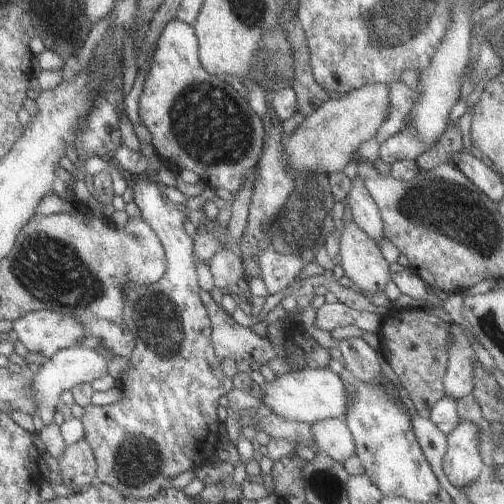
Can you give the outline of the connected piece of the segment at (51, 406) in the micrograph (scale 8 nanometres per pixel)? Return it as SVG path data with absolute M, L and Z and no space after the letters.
M85 346L67 347L55 354L51 355L49 360L44 360L34 370L29 384L27 384L27 392L25 396L35 404L37 415L44 424L53 421L53 413L55 410L55 402L59 401L60 393L63 390L70 389L73 385L79 383L90 383L107 373L107 359L100 355L98 350Z

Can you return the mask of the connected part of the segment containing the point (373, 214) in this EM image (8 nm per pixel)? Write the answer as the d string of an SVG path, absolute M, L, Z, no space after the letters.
M355 176L351 180L344 203L349 206L353 224L358 226L371 240L375 241L383 237L379 209L369 196L369 192L365 190L365 184L361 178Z

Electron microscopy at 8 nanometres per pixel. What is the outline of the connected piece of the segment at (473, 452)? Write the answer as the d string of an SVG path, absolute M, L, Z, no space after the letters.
M457 422L446 434L446 449L440 466L454 493L484 475L484 465L479 456L479 430L477 423Z

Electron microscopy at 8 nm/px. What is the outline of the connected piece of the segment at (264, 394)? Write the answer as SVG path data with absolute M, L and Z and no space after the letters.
M327 367L293 369L281 376L275 376L269 382L265 381L264 387L261 388L260 401L281 418L304 423L325 418L342 418L349 404L343 380Z

